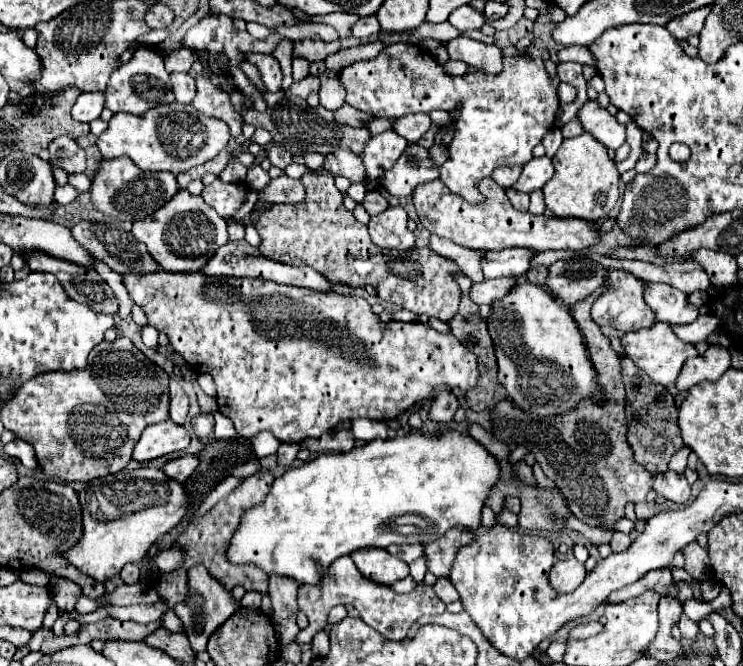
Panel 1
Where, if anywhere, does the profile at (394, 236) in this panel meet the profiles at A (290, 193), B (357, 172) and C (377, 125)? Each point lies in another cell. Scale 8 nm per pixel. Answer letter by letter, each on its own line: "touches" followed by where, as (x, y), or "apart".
A: apart
B: apart
C: apart

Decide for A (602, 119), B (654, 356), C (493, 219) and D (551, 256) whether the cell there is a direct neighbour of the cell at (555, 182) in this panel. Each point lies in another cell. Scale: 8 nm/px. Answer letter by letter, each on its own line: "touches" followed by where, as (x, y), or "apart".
A: touches (596, 139)
B: apart
C: touches (571, 217)
D: apart

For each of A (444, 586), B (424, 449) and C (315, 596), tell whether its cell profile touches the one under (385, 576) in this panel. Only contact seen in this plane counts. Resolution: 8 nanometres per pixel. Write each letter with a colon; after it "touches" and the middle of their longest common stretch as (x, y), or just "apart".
A: apart
B: touches (367, 547)
C: touches (365, 576)

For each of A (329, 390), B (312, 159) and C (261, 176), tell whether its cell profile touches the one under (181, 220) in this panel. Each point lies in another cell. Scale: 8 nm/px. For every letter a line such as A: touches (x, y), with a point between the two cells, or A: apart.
A: touches (179, 272)
B: apart
C: apart

